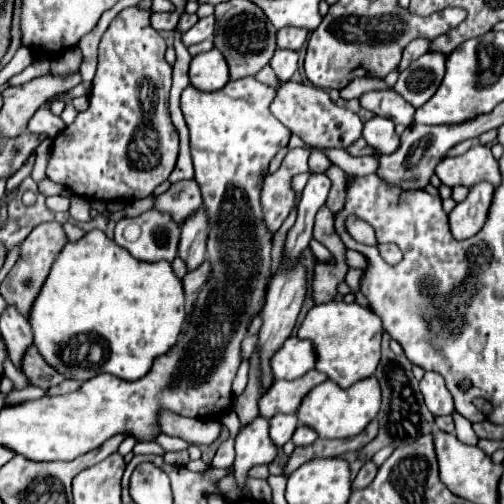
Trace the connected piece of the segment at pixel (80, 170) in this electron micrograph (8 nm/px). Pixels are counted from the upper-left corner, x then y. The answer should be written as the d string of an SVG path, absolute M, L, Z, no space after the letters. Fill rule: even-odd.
M123 10L103 34L99 44L99 66L89 94L89 108L79 112L75 122L67 126L55 140L47 178L65 186L77 196L89 200L123 200L133 202L147 198L169 178L179 152L179 134L169 116L169 90L173 68L165 60L167 44L149 24L149 10Z

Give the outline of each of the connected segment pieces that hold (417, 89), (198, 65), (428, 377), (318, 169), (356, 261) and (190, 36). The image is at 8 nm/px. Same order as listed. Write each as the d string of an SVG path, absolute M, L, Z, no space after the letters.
M427 52L399 74L393 90L397 90L409 104L419 108L435 94L443 80L443 74L445 58L441 54Z
M213 48L191 60L189 68L191 86L203 92L215 92L229 82L229 68L223 54Z
M425 372L419 388L421 388L423 396L425 396L427 408L435 416L453 412L453 396L447 390L445 380L443 380L443 376L439 376L439 372Z
M315 150L311 152L311 156L309 156L309 170L313 174L325 174L331 166L333 166L331 160L323 152L315 152Z
M347 249L345 256L350 268L360 268L365 270L369 267L367 258L357 251Z
M207 16L207 18L201 18L193 28L189 28L187 32L181 34L181 42L185 46L193 46L193 44L199 44L203 40L207 40L215 30L215 18L213 16Z

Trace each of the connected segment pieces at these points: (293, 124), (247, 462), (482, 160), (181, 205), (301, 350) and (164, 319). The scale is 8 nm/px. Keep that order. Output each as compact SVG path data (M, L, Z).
M289 80L279 86L277 96L271 104L271 112L293 134L297 134L309 148L315 148L315 150L329 150L329 148L345 150L361 136L361 130L363 130L363 122L355 112L337 106L325 90L307 86L307 84L295 82L295 80Z
M257 416L253 422L241 426L239 434L235 436L235 480L239 482L243 496L249 498L245 492L245 478L249 468L255 464L269 464L277 456L277 448L271 444L269 438L269 422L263 416Z
M475 144L469 148L463 156L455 158L445 158L435 174L441 178L443 184L447 186L475 186L479 182L489 182L493 186L501 184L501 174L499 174L499 164L491 154L489 146Z
M181 180L171 184L171 188L165 194L153 196L153 210L165 212L171 216L175 224L183 224L191 214L195 214L201 208L201 196L199 186L195 180Z
M289 336L279 352L275 352L269 360L271 372L275 380L293 380L303 376L315 366L315 350L309 340L301 340L297 336Z
M91 230L81 240L65 244L29 312L33 340L43 360L65 378L81 382L99 372L107 372L123 380L143 378L151 368L151 360L165 354L177 342L183 320L183 284L175 278L171 264L165 260L155 264L135 260L101 230Z

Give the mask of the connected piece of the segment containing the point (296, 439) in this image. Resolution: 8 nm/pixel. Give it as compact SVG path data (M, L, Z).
M297 426L291 440L293 440L295 446L309 446L309 444L313 444L317 440L317 432L307 428L307 426Z

